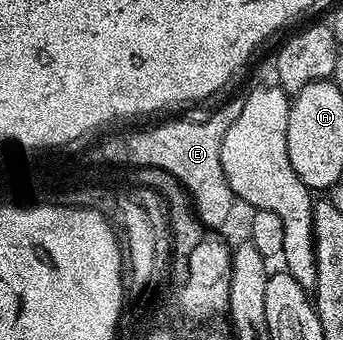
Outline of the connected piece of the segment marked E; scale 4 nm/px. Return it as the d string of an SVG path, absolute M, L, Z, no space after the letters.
M236 97L228 100L219 111L212 112L203 123L178 119L175 123L162 123L147 131L138 131L127 138L129 162L138 167L155 167L158 171L167 171L172 178L179 179L194 198L199 221L206 227L222 227L229 221L236 200L220 165L220 145L232 121L240 117L241 108L242 99Z

